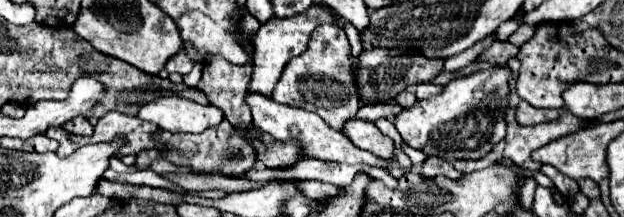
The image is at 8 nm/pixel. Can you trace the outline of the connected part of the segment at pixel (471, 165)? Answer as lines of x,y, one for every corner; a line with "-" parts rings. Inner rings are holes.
515,57
509,59
507,65
512,69
510,93
508,94
510,105
508,105
508,111
506,111
506,115
508,115
508,135
506,135
506,137
504,137
484,159
478,159
478,161
456,161
454,167
456,167
458,171
462,171
462,173
472,173
472,171
486,169
486,167
494,165
494,163
500,161
500,159
510,159
510,161
514,161
514,163
516,163
518,167
522,167
522,169
536,171
536,169
540,169
540,165
538,165
536,161
532,161
532,157
530,157
530,153
532,153
534,149
538,149
538,147
542,147
542,145
546,145
546,143
550,143
550,141
554,141
554,139
558,139
558,137
564,137
564,135
568,135
568,133
576,133
578,129
584,127
584,121
572,119
572,115
568,115
568,111
560,111
560,119
556,119
556,121
552,121
552,123
540,123
540,125
534,125
534,127
524,127
524,125
520,125
520,123
516,121
515,111
521,101
521,98
516,93
516,81
521,63

